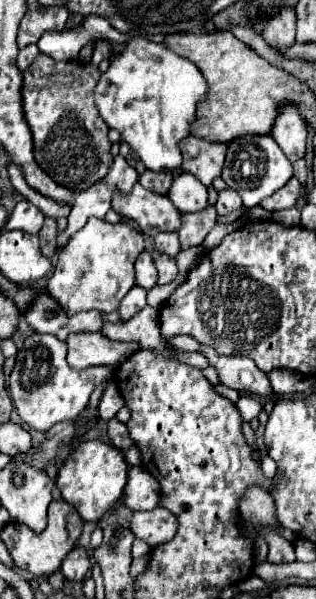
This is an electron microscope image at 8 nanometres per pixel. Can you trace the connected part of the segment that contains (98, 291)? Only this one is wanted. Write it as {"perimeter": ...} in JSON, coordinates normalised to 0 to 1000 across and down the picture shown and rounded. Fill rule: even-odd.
{"perimeter":[[[278,366],[278,372],[190,419],[146,486],[215,526],[285,516],[348,523],[373,516],[386,496],[418,482],[424,436],[449,416],[449,389],[411,372],[348,376],[323,366]]]}

